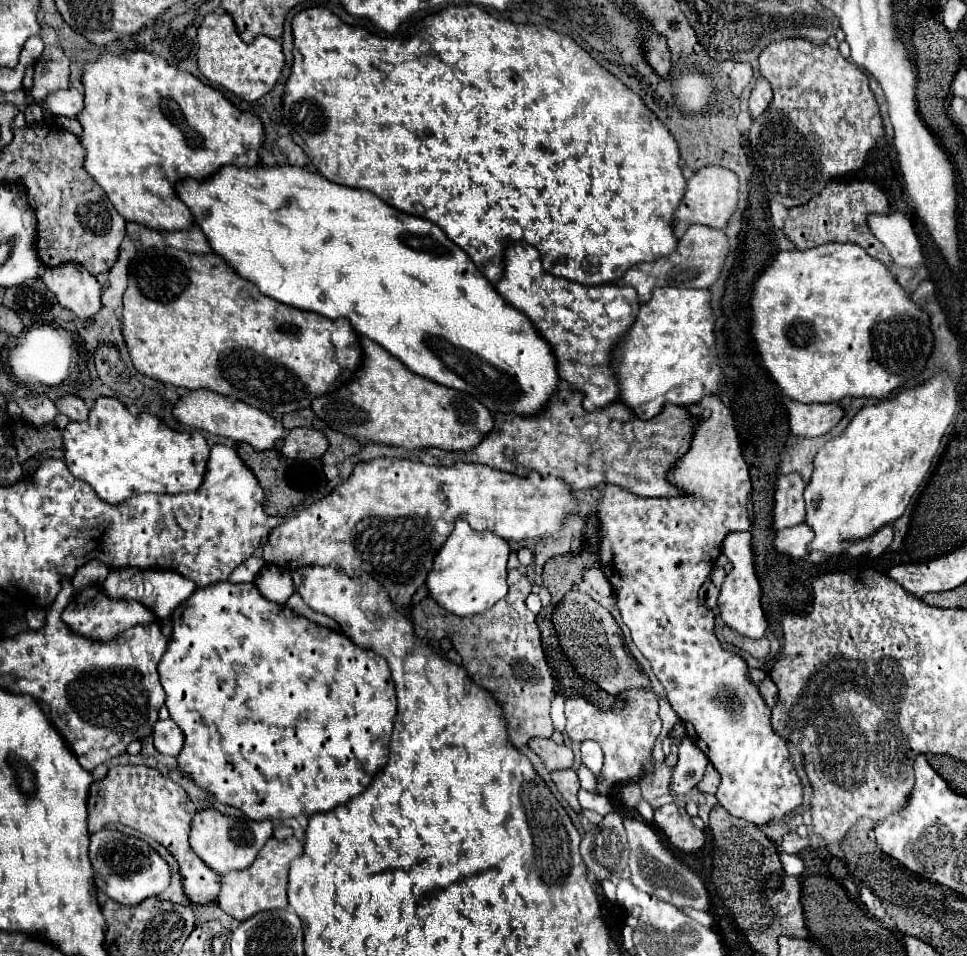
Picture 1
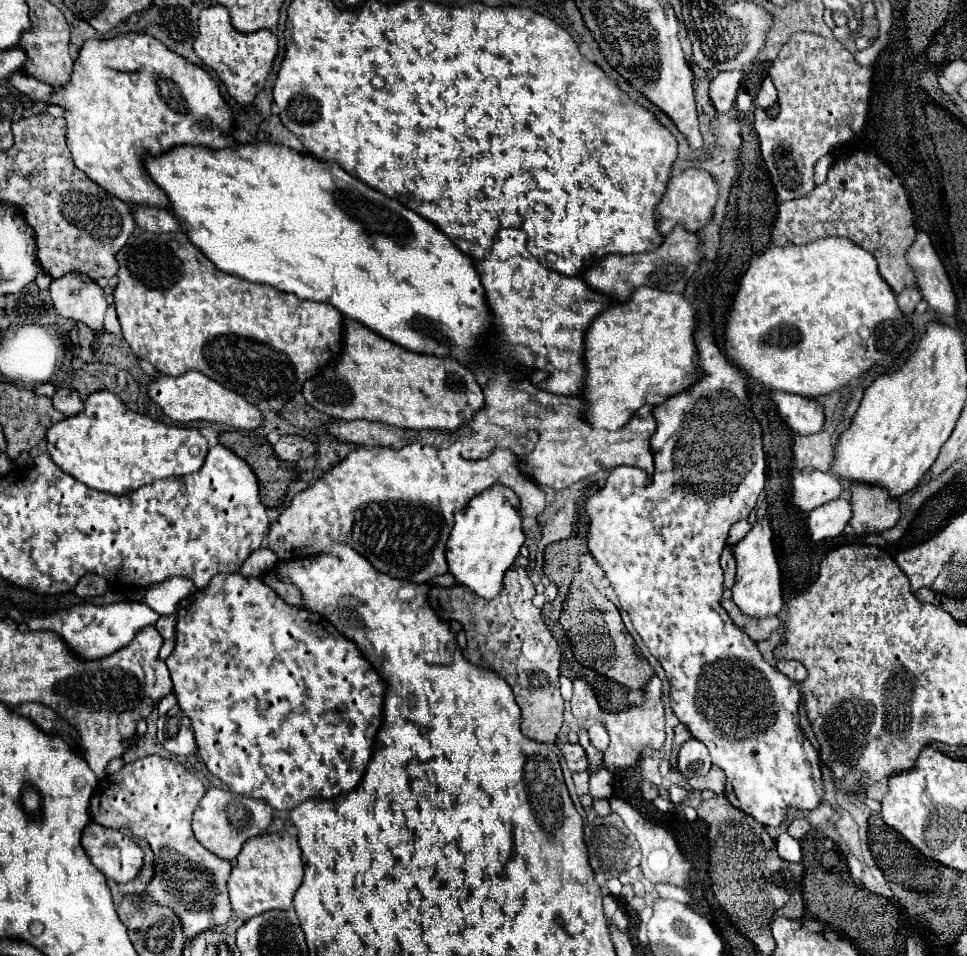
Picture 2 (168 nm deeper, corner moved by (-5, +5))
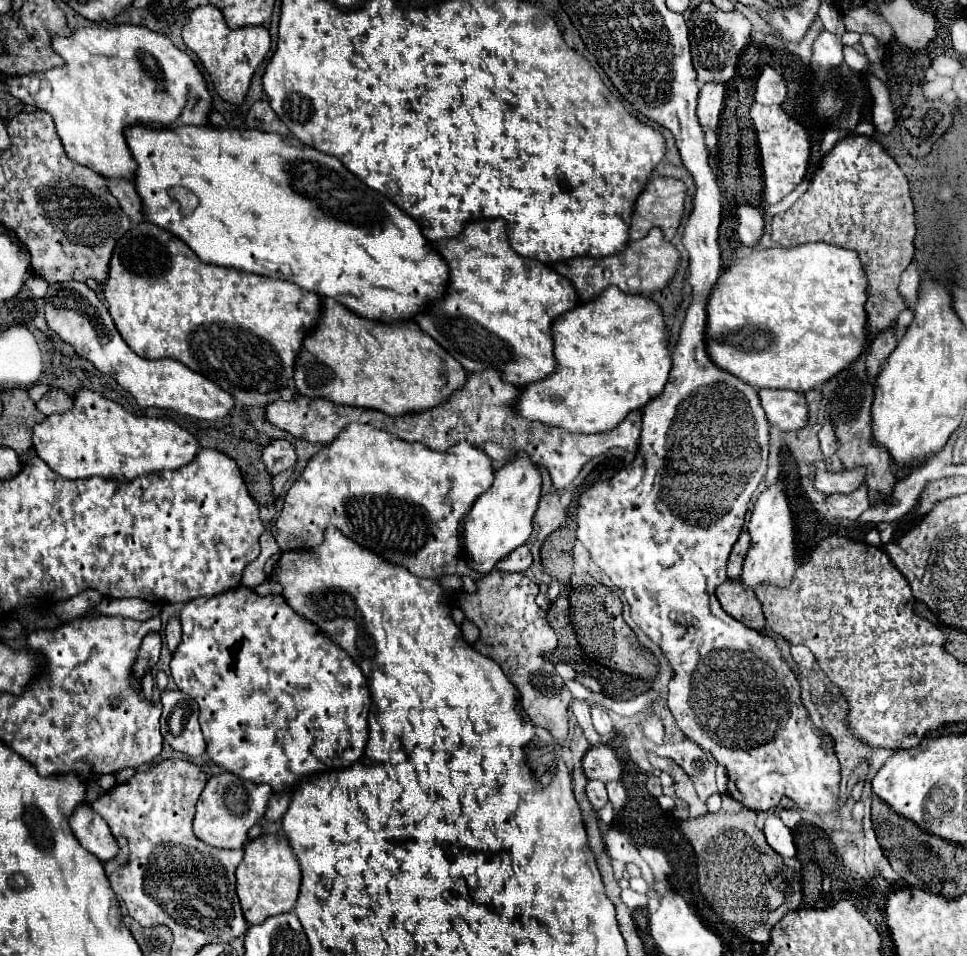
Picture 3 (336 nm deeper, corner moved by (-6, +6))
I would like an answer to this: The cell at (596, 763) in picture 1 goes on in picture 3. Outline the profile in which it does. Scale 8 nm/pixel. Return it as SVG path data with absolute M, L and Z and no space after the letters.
M594 707L592 709L592 721L594 721L594 729L598 731L600 737L604 737L604 735L608 735L612 731L612 721L610 721L610 717L608 717L608 713L604 709Z

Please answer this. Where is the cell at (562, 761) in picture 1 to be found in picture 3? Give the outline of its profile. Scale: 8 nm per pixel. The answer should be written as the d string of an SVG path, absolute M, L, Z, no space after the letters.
M608 745L592 747L582 759L582 767L588 779L596 775L596 779L602 783L619 781L622 777L622 764L615 751Z

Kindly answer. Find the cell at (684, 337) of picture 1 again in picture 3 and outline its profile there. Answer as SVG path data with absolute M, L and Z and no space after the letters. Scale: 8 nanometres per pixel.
M608 287L598 299L578 305L554 323L554 355L558 361L558 371L542 383L530 383L522 389L518 413L524 419L584 435L614 429L630 411L640 409L658 397L664 391L672 369L670 331L666 327L660 303L648 295L624 293L618 287Z

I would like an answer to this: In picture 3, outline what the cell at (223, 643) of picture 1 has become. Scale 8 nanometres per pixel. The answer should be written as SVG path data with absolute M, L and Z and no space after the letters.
M244 585L234 587L234 591L224 591L222 595L214 595L210 599L192 599L186 603L180 611L180 621L182 621L182 641L172 653L170 669L174 683L178 685L180 691L190 695L198 707L200 707L200 727L206 739L206 753L208 757L222 767L224 771L238 775L246 781L252 781L256 785L266 783L272 787L274 793L292 793L296 791L298 783L304 777L310 777L314 773L324 773L324 771L334 771L334 769L346 769L358 763L362 759L362 751L366 751L366 739L368 739L368 709L370 709L370 689L366 687L366 677L362 675L360 667L338 647L334 641L324 635L324 631L298 615L282 595L258 595L252 589L246 589Z

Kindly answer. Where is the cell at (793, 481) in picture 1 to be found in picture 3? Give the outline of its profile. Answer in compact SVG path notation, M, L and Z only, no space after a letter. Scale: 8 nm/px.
M818 469L814 475L814 489L818 489L824 495L852 493L862 485L862 481L864 481L862 469L852 469L852 471Z

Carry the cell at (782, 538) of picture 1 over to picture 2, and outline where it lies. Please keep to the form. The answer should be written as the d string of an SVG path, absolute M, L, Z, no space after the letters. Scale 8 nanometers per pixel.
M837 498L831 502L825 502L821 508L815 508L809 512L807 526L811 530L811 538L815 542L825 540L825 538L835 538L839 536L845 526L849 524L853 512L851 512L851 502L847 498Z

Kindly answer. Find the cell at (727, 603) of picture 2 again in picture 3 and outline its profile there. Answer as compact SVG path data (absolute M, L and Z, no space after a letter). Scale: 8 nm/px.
M726 581L716 589L716 597L728 615L746 623L750 629L764 631L762 605L752 591L742 589L740 583Z

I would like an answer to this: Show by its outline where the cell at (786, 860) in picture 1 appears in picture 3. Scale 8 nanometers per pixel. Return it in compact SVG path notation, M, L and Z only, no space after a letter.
M770 815L764 823L764 835L768 845L780 853L782 857L794 857L796 855L796 845L794 845L794 835L792 831L782 823L780 817Z

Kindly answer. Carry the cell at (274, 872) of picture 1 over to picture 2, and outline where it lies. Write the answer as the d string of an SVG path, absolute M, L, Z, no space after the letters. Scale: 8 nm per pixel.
M285 830L277 834L261 834L249 840L239 852L229 878L229 896L237 918L247 922L267 910L289 910L293 906L293 894L303 880L303 866L297 838Z

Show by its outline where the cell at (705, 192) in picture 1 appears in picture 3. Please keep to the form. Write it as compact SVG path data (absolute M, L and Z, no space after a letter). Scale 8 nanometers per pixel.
M652 177L648 187L638 197L630 227L630 241L642 239L650 227L660 227L670 241L684 217L688 187L680 179Z

